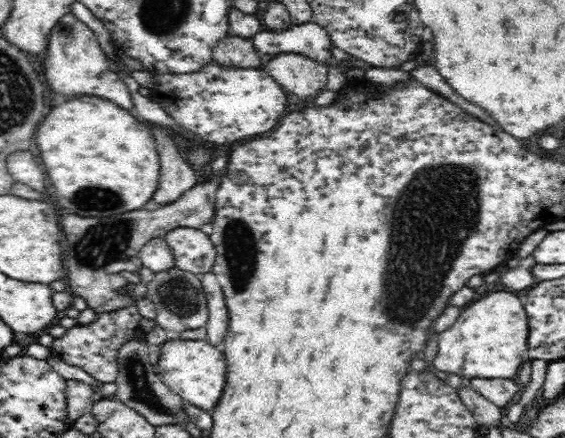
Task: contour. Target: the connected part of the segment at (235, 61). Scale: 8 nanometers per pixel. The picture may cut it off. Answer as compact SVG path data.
M230 35L221 39L213 49L213 62L227 67L263 68L253 39Z

